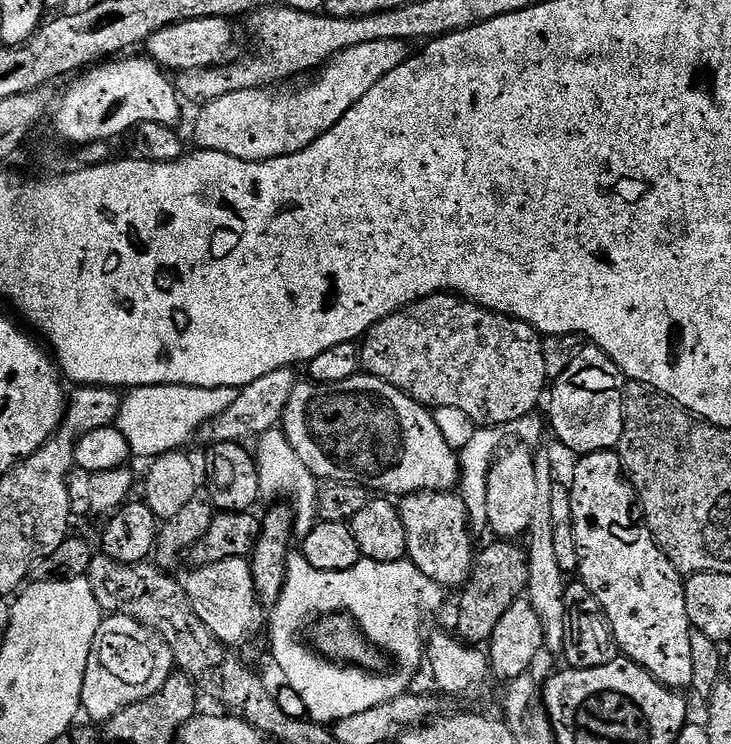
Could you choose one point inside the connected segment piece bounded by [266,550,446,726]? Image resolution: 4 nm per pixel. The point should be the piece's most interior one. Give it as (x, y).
(389, 601)

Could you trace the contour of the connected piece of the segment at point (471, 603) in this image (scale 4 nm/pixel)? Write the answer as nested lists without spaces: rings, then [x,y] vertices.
[[[497,539],[492,543],[496,544],[482,549],[481,552],[479,549],[478,555],[474,560],[472,574],[468,577],[467,584],[464,585],[462,591],[459,593],[459,596],[461,595],[460,613],[456,616],[456,631],[454,632],[468,646],[487,645],[494,634],[494,626],[498,626],[498,622],[502,622],[502,614],[506,614],[506,610],[510,610],[510,606],[514,606],[514,602],[521,599],[528,591],[527,551],[516,542]]]

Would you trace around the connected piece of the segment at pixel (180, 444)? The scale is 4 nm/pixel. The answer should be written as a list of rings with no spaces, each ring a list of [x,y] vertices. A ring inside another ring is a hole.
[[[159,384],[149,388],[133,388],[123,397],[120,405],[118,427],[126,438],[131,455],[155,458],[165,456],[185,447],[184,443],[199,430],[200,427],[212,422],[232,406],[238,395],[234,388],[187,388],[181,384]]]

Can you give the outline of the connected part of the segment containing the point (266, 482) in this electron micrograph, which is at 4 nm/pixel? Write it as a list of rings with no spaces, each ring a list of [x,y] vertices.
[[[281,427],[271,428],[261,435],[256,444],[259,466],[259,486],[261,497],[267,500],[287,500],[293,513],[293,531],[297,537],[306,537],[319,519],[319,481],[306,469],[305,462],[298,457]]]

